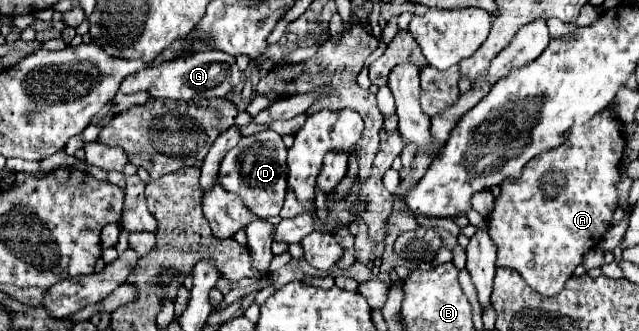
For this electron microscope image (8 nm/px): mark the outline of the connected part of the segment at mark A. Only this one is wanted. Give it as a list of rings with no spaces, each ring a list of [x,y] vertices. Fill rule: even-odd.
[[[605,109],[553,151],[553,163],[561,167],[547,167],[547,153],[541,153],[525,165],[517,181],[503,183],[501,197],[487,217],[489,235],[497,247],[497,265],[515,269],[531,289],[545,297],[557,295],[583,255],[613,223],[623,147],[623,123]]]

